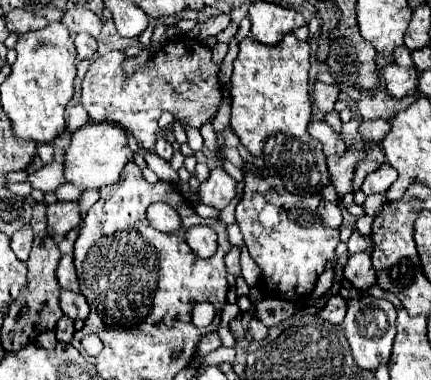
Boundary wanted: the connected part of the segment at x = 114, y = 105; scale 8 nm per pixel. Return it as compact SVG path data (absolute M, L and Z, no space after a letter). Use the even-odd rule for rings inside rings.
M178 36L166 46L162 46L156 56L152 56L144 66L140 66L134 74L126 76L122 70L122 62L126 60L124 52L108 52L96 58L82 84L82 106L88 112L90 120L114 120L122 122L124 128L136 138L138 148L154 152L158 120L164 112L170 112L176 122L182 126L200 128L206 122L212 122L218 114L218 106L222 102L222 88L218 82L218 66L212 62L212 50L194 38ZM200 70L210 70L200 78Z

